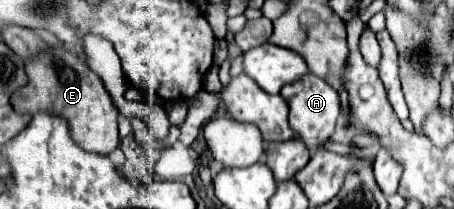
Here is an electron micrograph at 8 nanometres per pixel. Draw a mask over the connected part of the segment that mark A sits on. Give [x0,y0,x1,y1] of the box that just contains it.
[281,75,341,153]

